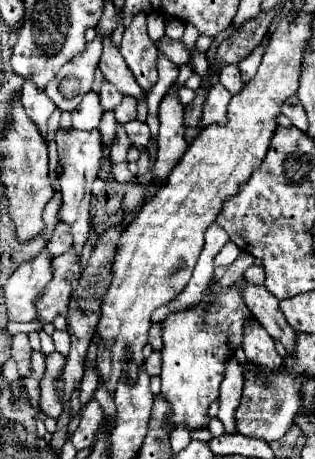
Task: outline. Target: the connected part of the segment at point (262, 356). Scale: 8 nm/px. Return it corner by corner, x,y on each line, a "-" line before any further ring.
250,320
244,328
244,344
242,344
248,362
260,366
260,370
278,370
282,358
274,350
274,340
264,332
260,322

